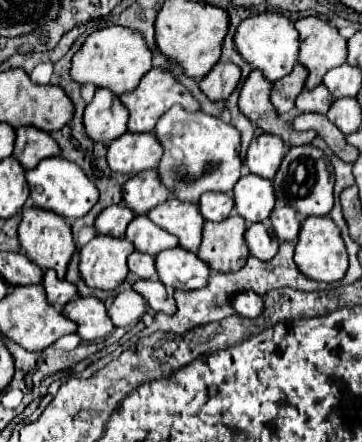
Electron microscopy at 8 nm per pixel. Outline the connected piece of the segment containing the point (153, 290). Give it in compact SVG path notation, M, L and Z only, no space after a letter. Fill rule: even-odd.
M152 278L152 280L136 280L132 284L132 290L136 290L140 296L144 296L144 300L148 302L148 306L154 312L162 312L162 314L170 314L170 316L176 314L174 298L166 292L162 282L158 282L156 278Z

